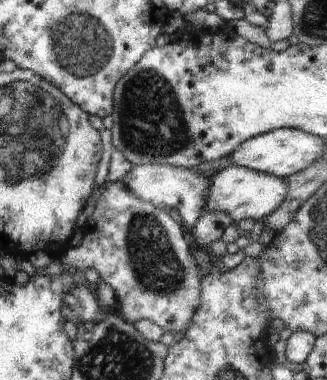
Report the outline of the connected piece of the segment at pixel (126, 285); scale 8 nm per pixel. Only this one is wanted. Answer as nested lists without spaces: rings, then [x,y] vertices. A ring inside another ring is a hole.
[[[121,180],[104,186],[96,200],[92,215],[86,220],[82,232],[82,244],[78,248],[69,247],[62,254],[48,256],[46,252],[36,252],[26,257],[36,268],[46,268],[51,262],[61,262],[71,270],[94,269],[100,280],[110,284],[116,292],[118,315],[130,324],[139,320],[152,320],[167,332],[184,332],[202,302],[202,275],[200,266],[195,262],[189,237],[174,213],[161,210],[155,204],[142,200]]]

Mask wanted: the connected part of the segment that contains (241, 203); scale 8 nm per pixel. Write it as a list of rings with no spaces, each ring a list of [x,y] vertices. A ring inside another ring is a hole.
[[[234,165],[218,171],[209,179],[211,188],[207,194],[206,210],[216,214],[228,214],[233,223],[246,218],[256,221],[265,219],[280,207],[288,188],[287,181],[283,178]]]

